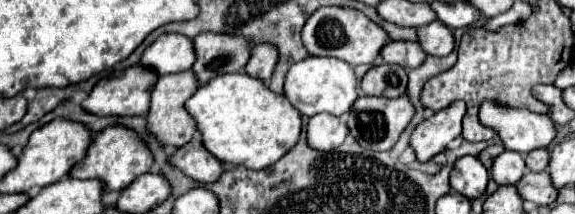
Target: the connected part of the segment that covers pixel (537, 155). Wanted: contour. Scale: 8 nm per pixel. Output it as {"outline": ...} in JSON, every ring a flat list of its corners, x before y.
{"outline":[[535,149,527,153,527,167,531,171,545,171,549,165,549,151,547,149]]}

